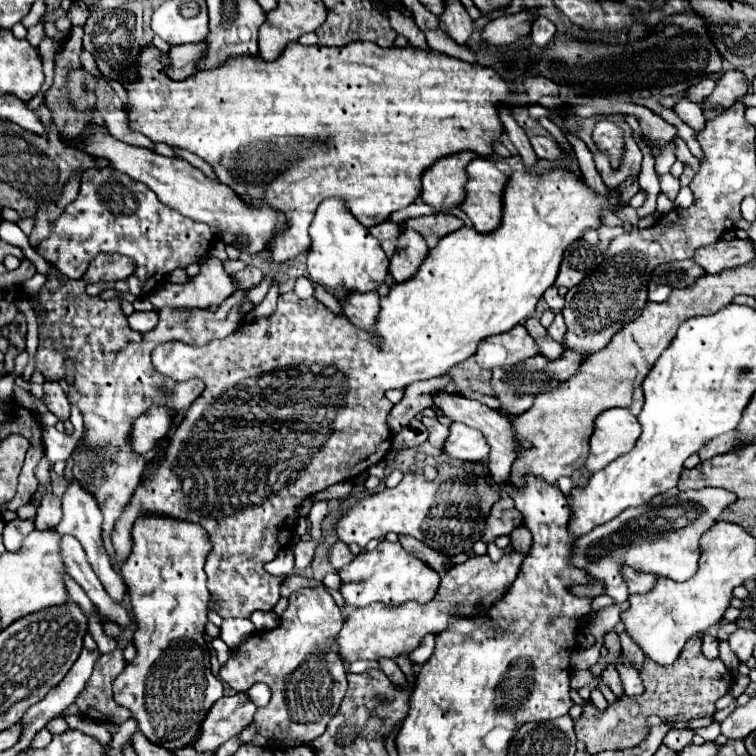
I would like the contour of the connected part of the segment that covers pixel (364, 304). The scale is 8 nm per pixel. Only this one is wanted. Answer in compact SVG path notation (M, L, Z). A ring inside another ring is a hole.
M366 292L366 296L350 296L350 304L342 304L342 310L346 318L366 330L366 332L376 332L374 324L380 314L380 296L378 292Z

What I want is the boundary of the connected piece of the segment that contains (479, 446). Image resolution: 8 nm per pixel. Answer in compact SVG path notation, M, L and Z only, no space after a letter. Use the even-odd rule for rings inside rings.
M460 422L450 424L450 434L442 448L444 454L448 454L450 458L458 458L458 460L482 462L488 458L488 450L490 446L486 444L482 432Z

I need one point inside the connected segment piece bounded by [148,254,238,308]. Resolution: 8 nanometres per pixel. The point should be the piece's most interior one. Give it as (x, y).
(212, 285)

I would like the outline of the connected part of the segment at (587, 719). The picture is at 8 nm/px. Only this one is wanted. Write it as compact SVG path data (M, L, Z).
M688 640L686 648L680 652L678 660L670 666L656 664L650 658L644 658L644 668L640 670L640 678L644 684L644 692L640 696L618 696L614 704L608 704L606 710L598 710L592 702L586 702L582 708L582 716L574 720L574 732L580 742L586 744L588 754L598 754L604 750L624 750L634 748L642 740L646 740L650 728L644 724L648 716L660 716L666 722L690 720L690 718L704 718L714 716L716 700L722 698L732 682L732 674L728 672L726 680L726 666L720 658L708 660L700 652L700 640Z

